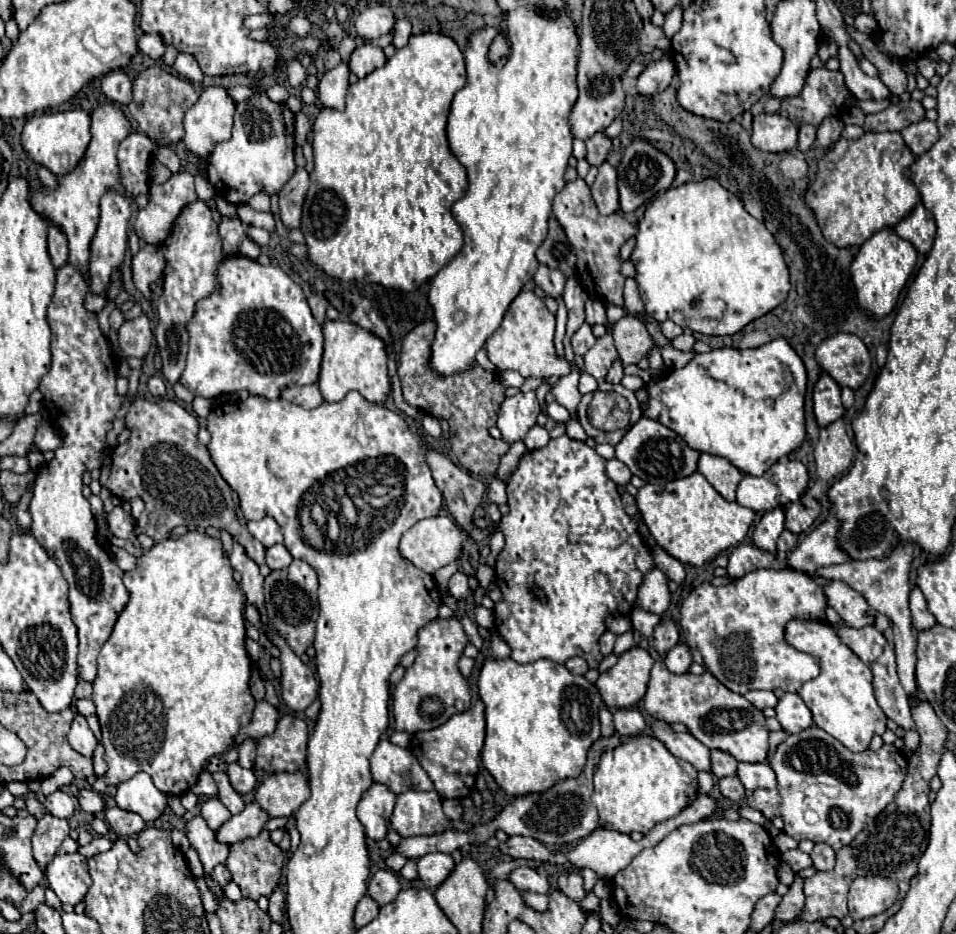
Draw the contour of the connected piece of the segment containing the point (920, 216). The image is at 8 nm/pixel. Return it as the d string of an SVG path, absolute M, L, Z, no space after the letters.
M917 203L915 209L895 225L895 233L903 239L907 239L909 243L913 243L913 247L919 253L929 253L933 247L933 239L935 239L935 219L933 215L925 209L923 203Z

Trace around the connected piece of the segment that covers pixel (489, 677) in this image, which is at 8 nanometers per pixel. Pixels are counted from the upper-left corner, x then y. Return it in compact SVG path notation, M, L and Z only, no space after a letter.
M489 659L479 673L479 697L485 703L487 735L481 751L483 767L491 773L495 783L511 797L539 793L555 783L577 777L587 761L589 747L601 737L599 733L599 705L601 695L585 677L571 675L563 665L539 659L535 663L519 665L513 659Z

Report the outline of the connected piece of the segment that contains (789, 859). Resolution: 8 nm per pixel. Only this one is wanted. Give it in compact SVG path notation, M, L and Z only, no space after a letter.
M799 849L785 851L785 853L783 853L783 859L785 859L785 863L787 863L795 873L801 871L801 869L805 869L805 867L811 867L811 865L813 865L813 863L811 863L811 857L809 857L807 853L799 851Z

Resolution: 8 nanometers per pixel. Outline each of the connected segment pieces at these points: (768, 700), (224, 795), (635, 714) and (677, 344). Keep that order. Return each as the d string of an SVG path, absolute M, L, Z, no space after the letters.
M749 691L745 693L745 699L751 701L757 709L765 709L765 707L775 707L775 703L779 701L775 697L773 691Z
M217 771L217 773L213 773L213 779L215 779L217 787L219 787L219 795L217 795L219 801L221 801L233 815L237 815L239 811L243 811L245 803L243 803L243 799L241 799L241 795L231 787L229 777L227 777L223 771Z
M617 709L613 713L615 731L621 737L633 737L645 729L645 719L639 709Z
M687 331L687 333L683 333L683 335L679 335L679 337L675 337L673 341L671 341L671 345L675 347L675 349L681 349L681 351L691 351L693 349L693 343L695 343L695 337Z

